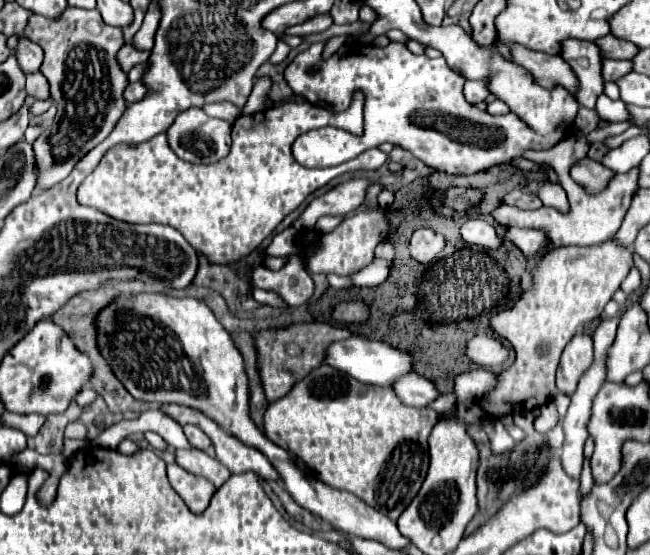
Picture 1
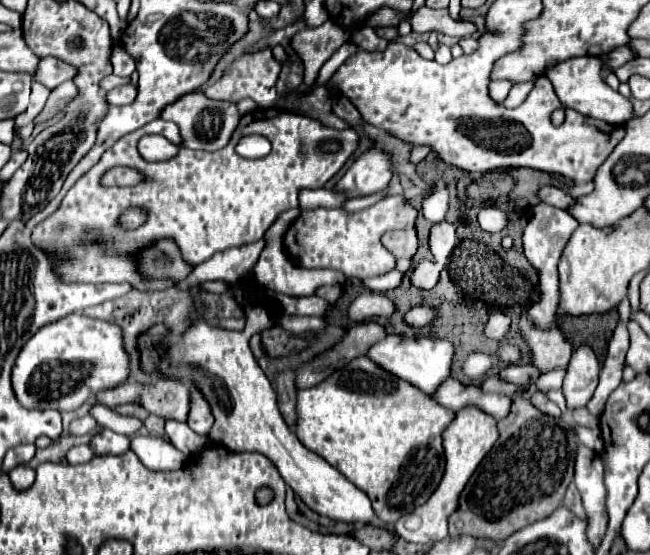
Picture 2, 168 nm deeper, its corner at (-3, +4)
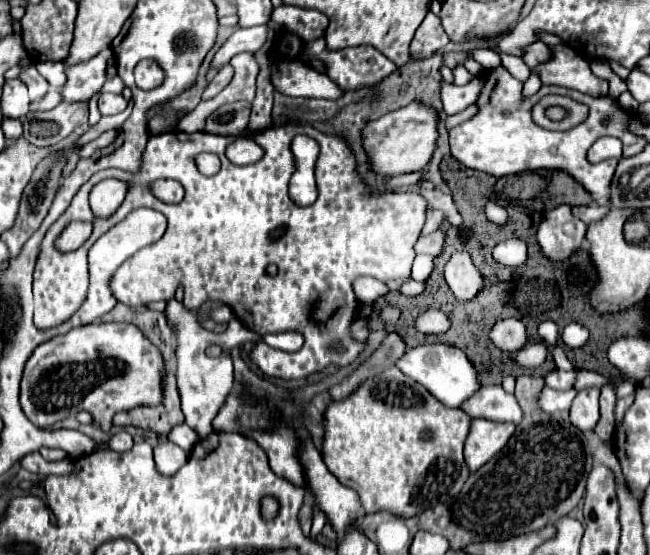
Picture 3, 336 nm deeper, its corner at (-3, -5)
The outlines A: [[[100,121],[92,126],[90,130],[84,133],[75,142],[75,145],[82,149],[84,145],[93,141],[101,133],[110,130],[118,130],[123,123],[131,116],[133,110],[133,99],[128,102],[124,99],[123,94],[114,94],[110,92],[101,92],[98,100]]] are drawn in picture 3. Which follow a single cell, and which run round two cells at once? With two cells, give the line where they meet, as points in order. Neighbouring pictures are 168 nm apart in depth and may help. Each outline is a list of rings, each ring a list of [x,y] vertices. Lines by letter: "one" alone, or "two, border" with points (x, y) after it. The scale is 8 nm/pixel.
A: two, border (128, 102), (119, 113), (113, 115), (104, 114), (102, 116)

